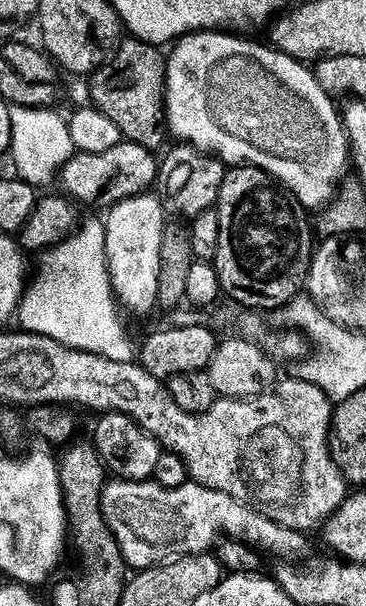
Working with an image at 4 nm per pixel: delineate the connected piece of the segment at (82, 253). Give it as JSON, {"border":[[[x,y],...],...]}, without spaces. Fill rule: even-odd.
{"border":[[[101,220],[90,221],[60,245],[47,250],[41,258],[43,259],[42,276],[23,296],[16,321],[17,324],[20,323],[19,328],[25,333],[44,335],[69,349],[108,358],[112,362],[131,364],[135,360],[136,349],[135,346],[134,349],[132,347],[120,315],[121,308],[114,291],[113,277],[110,274],[110,264],[107,259],[105,233],[105,224]],[[96,241],[102,243],[102,269],[72,269],[72,267],[84,267],[74,263],[88,263],[88,267],[92,267],[94,263],[92,259],[96,257],[96,253],[92,251],[94,249],[92,245]]]}

